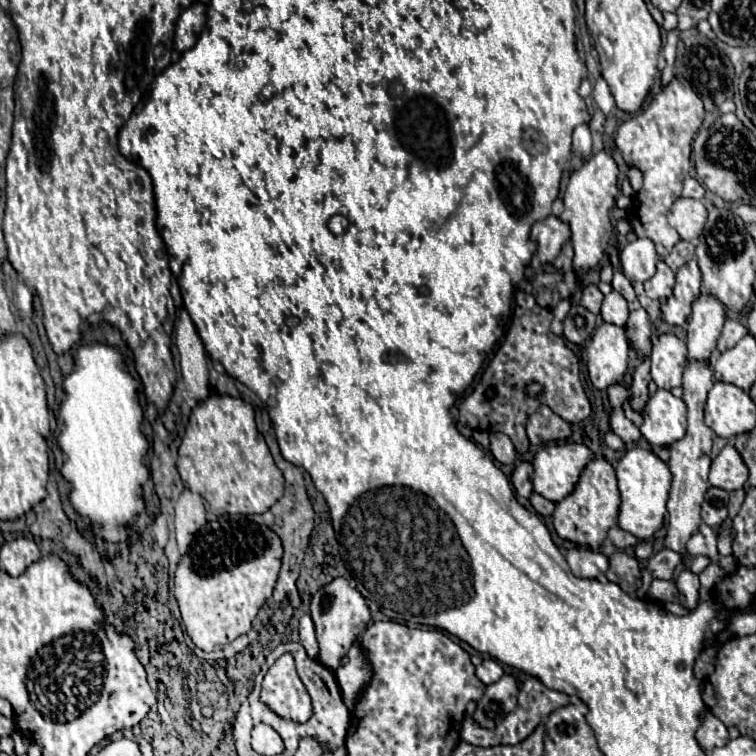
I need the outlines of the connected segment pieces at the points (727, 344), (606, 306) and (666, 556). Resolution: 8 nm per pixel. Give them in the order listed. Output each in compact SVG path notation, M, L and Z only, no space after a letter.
M726 319L724 323L724 329L722 329L722 335L718 339L718 351L724 353L726 349L732 349L744 335L746 335L746 327L734 319Z
M616 291L608 293L608 295L604 297L600 315L602 315L602 319L604 319L606 323L624 327L626 321L628 321L628 303L626 303L626 299L624 299L620 293L616 293Z
M662 549L650 557L646 569L652 573L654 579L672 579L678 563L680 563L678 553L670 551L670 549Z

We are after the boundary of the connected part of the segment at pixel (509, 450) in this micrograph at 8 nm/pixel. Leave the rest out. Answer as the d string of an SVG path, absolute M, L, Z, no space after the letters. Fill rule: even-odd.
M490 433L490 451L504 465L512 465L516 459L516 449L510 437L504 433Z

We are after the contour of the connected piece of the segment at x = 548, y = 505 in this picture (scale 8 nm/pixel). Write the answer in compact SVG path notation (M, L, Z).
M532 493L532 497L530 497L530 503L532 503L532 507L536 509L536 513L540 513L540 515L552 515L554 513L554 503L552 501L548 501L548 499L544 499L542 495L538 495L538 493Z

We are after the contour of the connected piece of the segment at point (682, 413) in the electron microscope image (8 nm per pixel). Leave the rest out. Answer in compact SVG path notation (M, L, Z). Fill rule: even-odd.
M658 389L656 395L650 397L644 413L644 425L640 427L642 435L646 437L646 441L650 445L658 445L658 447L670 447L674 441L682 439L686 433L686 403L678 397L674 397L670 391L666 389Z

